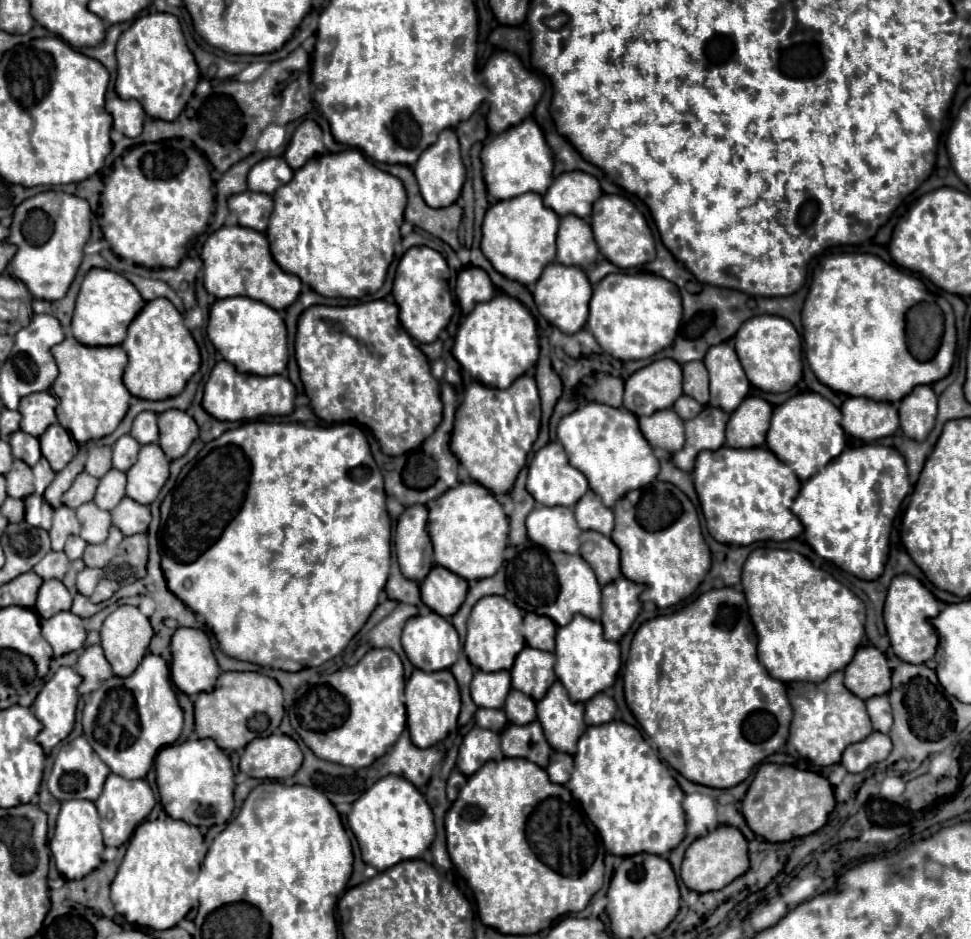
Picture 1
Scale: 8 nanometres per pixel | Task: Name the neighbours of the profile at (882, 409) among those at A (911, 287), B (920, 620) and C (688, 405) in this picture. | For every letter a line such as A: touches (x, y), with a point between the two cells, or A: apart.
A: touches (871, 398)
B: apart
C: apart

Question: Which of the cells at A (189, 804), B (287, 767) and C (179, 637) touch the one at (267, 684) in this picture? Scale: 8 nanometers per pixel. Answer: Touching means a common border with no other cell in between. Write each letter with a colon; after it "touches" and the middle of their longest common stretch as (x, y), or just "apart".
A: touches (215, 742)
B: touches (249, 743)
C: touches (213, 689)

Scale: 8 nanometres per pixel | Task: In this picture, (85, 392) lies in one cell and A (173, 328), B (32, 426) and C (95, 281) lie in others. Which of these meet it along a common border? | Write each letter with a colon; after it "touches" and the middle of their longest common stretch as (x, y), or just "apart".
A: touches (123, 371)
B: touches (56, 406)
C: touches (91, 345)

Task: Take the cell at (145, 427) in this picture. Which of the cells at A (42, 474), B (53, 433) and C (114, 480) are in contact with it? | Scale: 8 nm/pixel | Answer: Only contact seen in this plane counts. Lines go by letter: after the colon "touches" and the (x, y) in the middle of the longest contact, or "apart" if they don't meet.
A: apart
B: apart
C: apart

